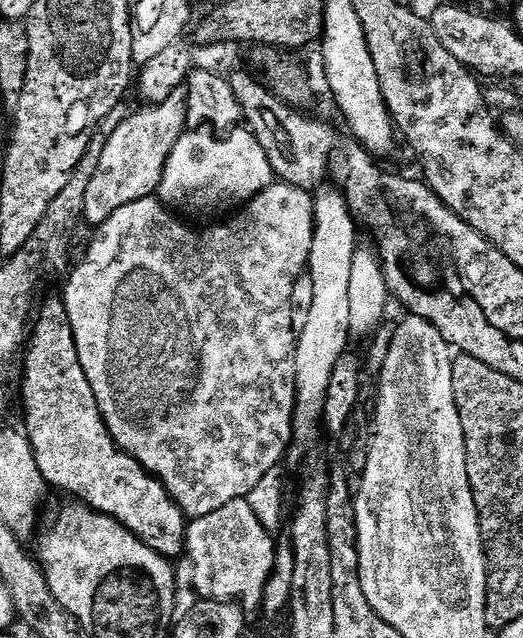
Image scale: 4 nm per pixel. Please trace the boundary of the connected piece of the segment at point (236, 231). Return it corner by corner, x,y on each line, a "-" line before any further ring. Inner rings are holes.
274,183
269,188
263,190
258,197
254,197
240,212
233,216
228,218
230,221
226,225
209,225
202,233
196,233
195,230
188,229
180,221
182,218
170,212
156,196
144,197
135,203
127,203
127,207
119,207
119,211
115,211
115,215
111,215
111,219
107,219
105,224
100,226
99,233
101,233
101,237
94,239
93,246
85,253
85,261
78,263
77,270
74,271
73,269
68,274
68,277
70,276
69,282
65,285
65,293
63,292
65,310
75,335
75,347
79,351
79,363
87,375
87,383
91,383
91,391
95,391
95,399
99,403
99,411
107,423
109,434
113,436
113,442
124,453
130,453
148,473
153,474
164,485
165,490
172,495
175,504
180,507
182,513
189,519
202,519
207,515
211,515
212,512
219,511
221,507
226,507
232,500
248,497
249,493
259,486
261,479
271,473
273,468
282,464
281,456
284,455
285,448
291,445
293,441
293,407
297,404
297,397
281,397
281,395
285,393
283,389
297,389
297,383
285,383
285,381
297,381
297,371
289,369
289,367
297,367
297,334
292,329
291,295
295,289
296,281
307,273
309,267
309,256
311,255
311,245
313,243
313,197
310,190
300,189
297,186
284,183

